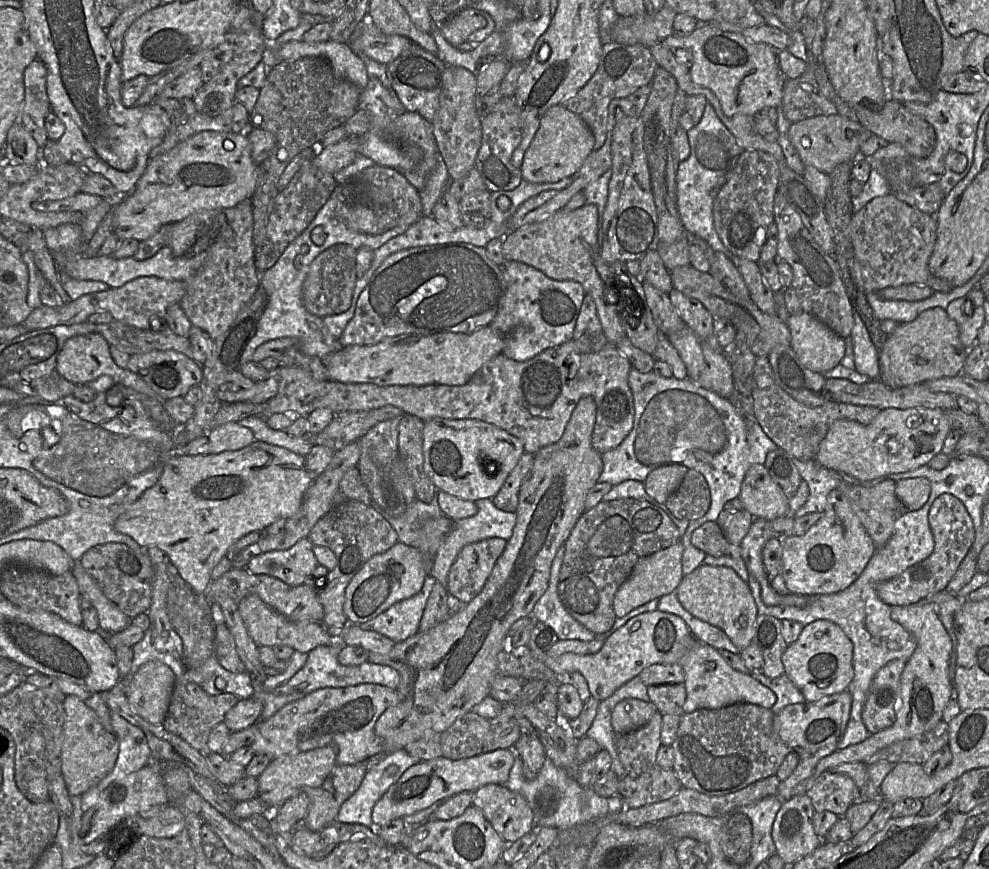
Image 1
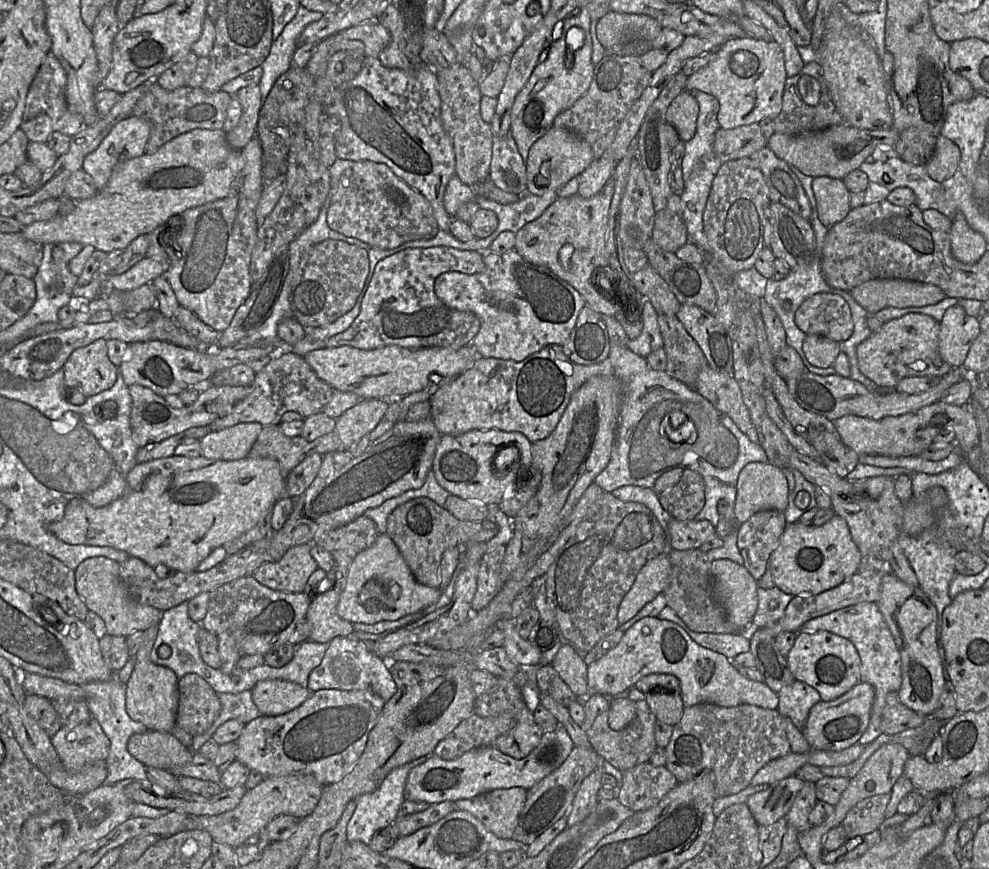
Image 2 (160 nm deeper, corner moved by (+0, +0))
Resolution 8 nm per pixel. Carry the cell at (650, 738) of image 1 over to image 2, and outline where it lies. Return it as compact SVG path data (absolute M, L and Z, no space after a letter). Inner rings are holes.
M646 699L636 701L636 716L623 730L615 731L611 729L608 718L609 710L603 711L596 717L592 727L586 732L593 750L604 761L620 771L648 762L657 747L654 736L654 725L657 719L650 710Z

